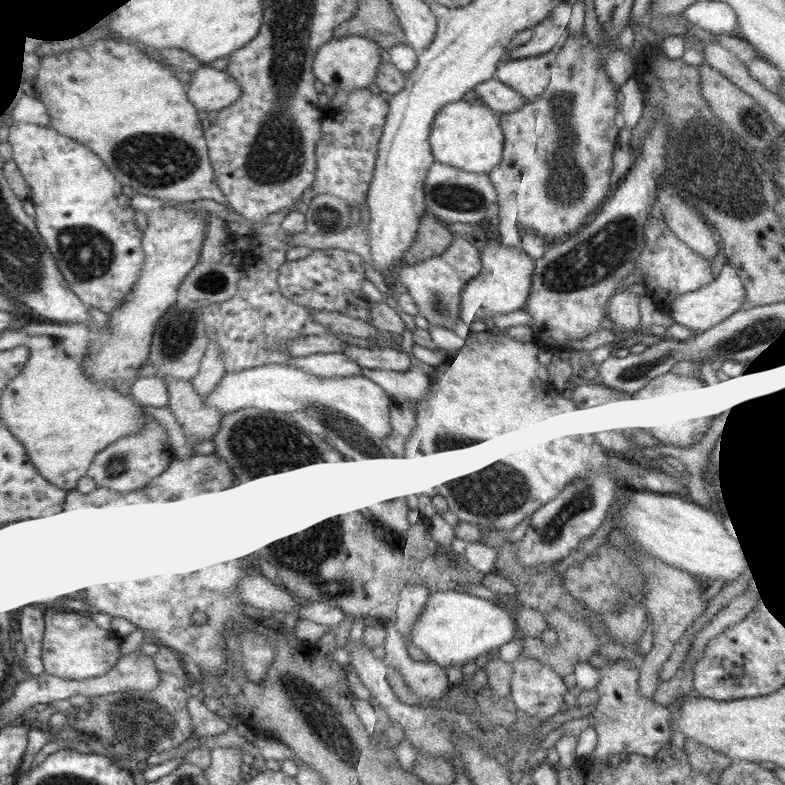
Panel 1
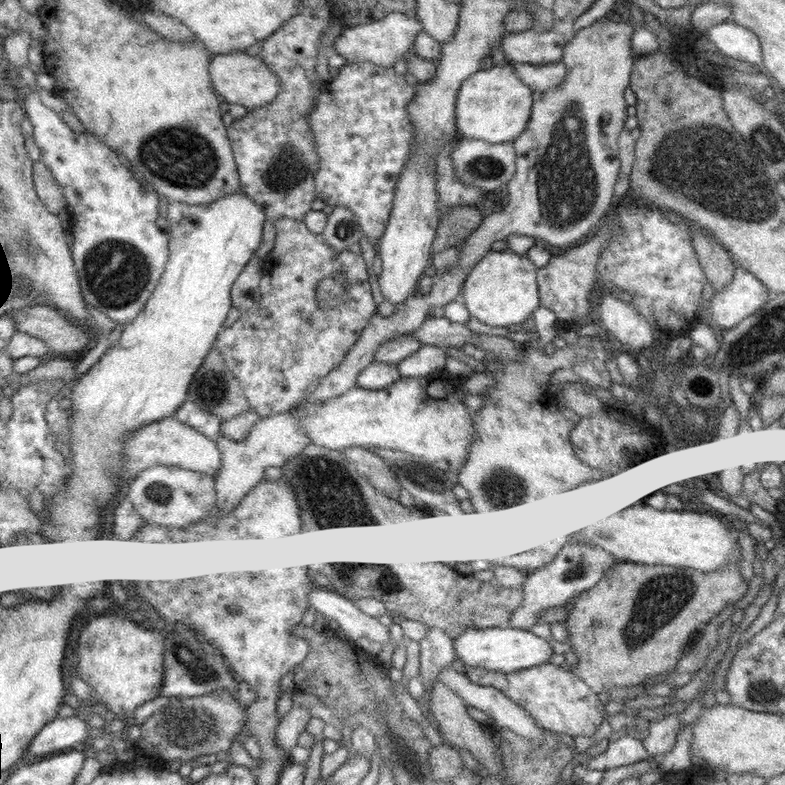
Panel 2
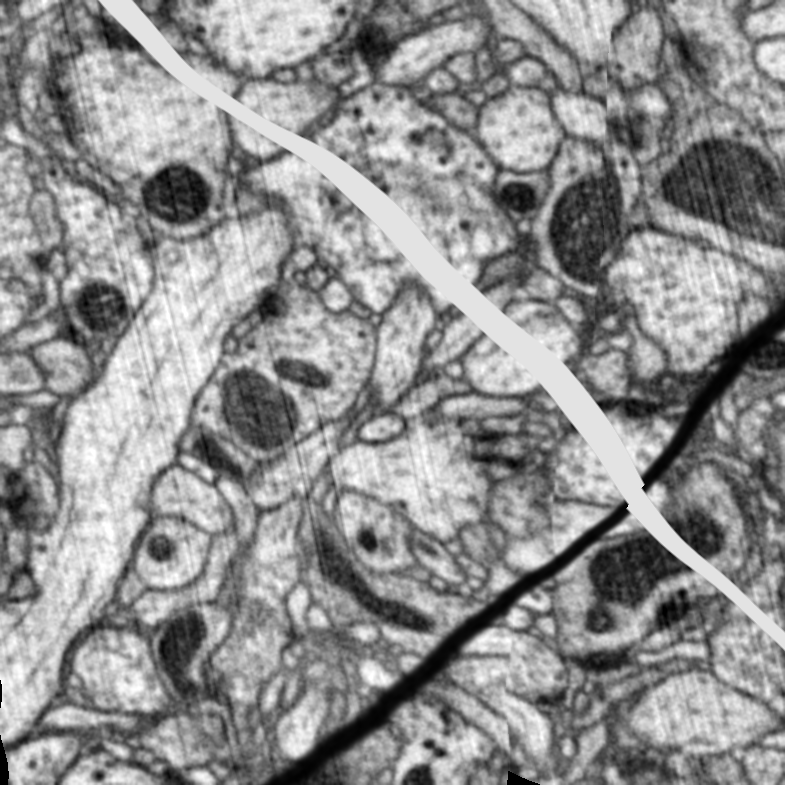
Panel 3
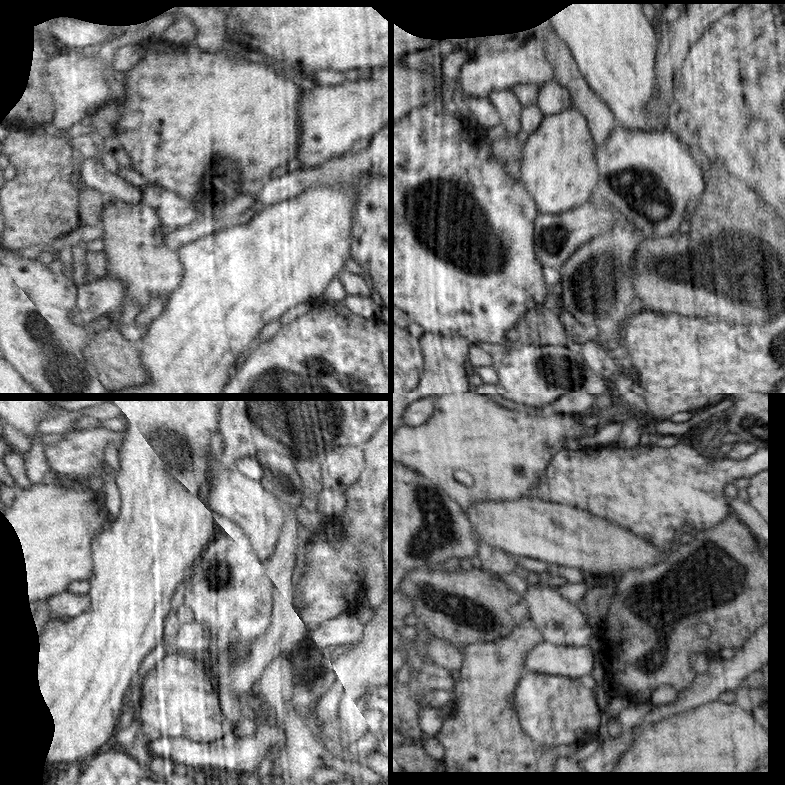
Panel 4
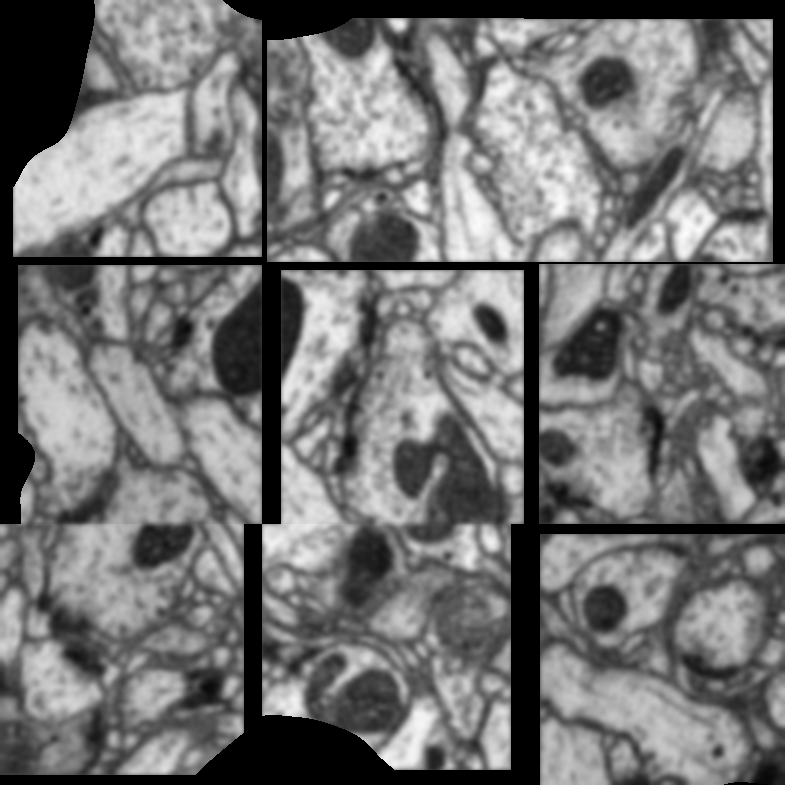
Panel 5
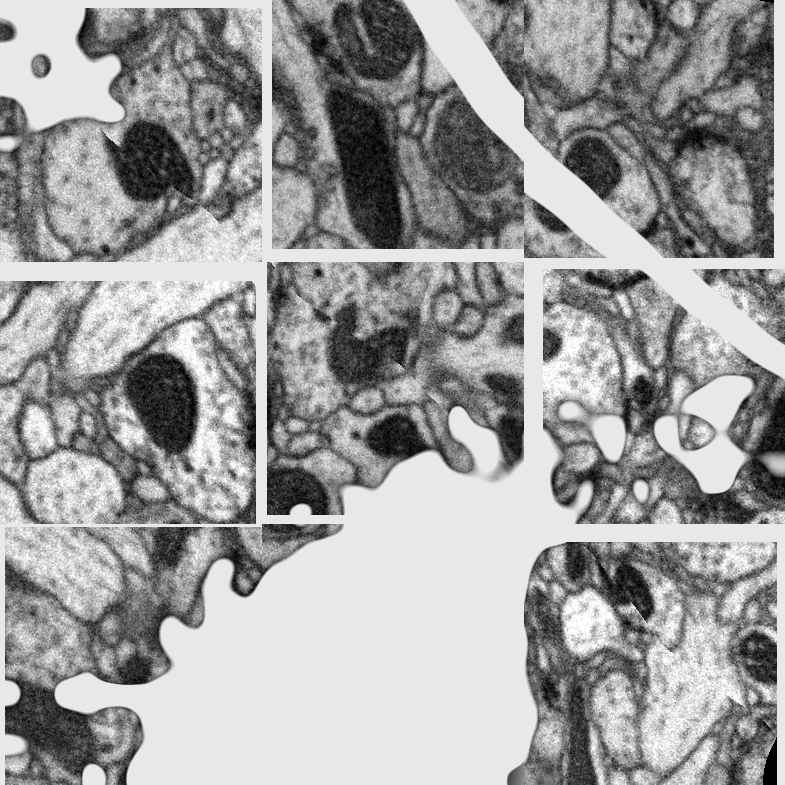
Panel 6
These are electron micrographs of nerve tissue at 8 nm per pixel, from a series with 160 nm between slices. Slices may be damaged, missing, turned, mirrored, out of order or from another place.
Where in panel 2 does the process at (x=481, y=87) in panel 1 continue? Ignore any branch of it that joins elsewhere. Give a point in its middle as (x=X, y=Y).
(x=537, y=77)

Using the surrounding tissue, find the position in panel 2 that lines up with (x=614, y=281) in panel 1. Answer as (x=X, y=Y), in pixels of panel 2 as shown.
(x=615, y=276)

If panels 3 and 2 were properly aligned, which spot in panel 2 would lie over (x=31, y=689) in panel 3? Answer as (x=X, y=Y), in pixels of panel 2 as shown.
(x=43, y=703)

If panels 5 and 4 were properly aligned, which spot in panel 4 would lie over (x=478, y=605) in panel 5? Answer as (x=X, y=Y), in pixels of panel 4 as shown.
(x=184, y=453)

